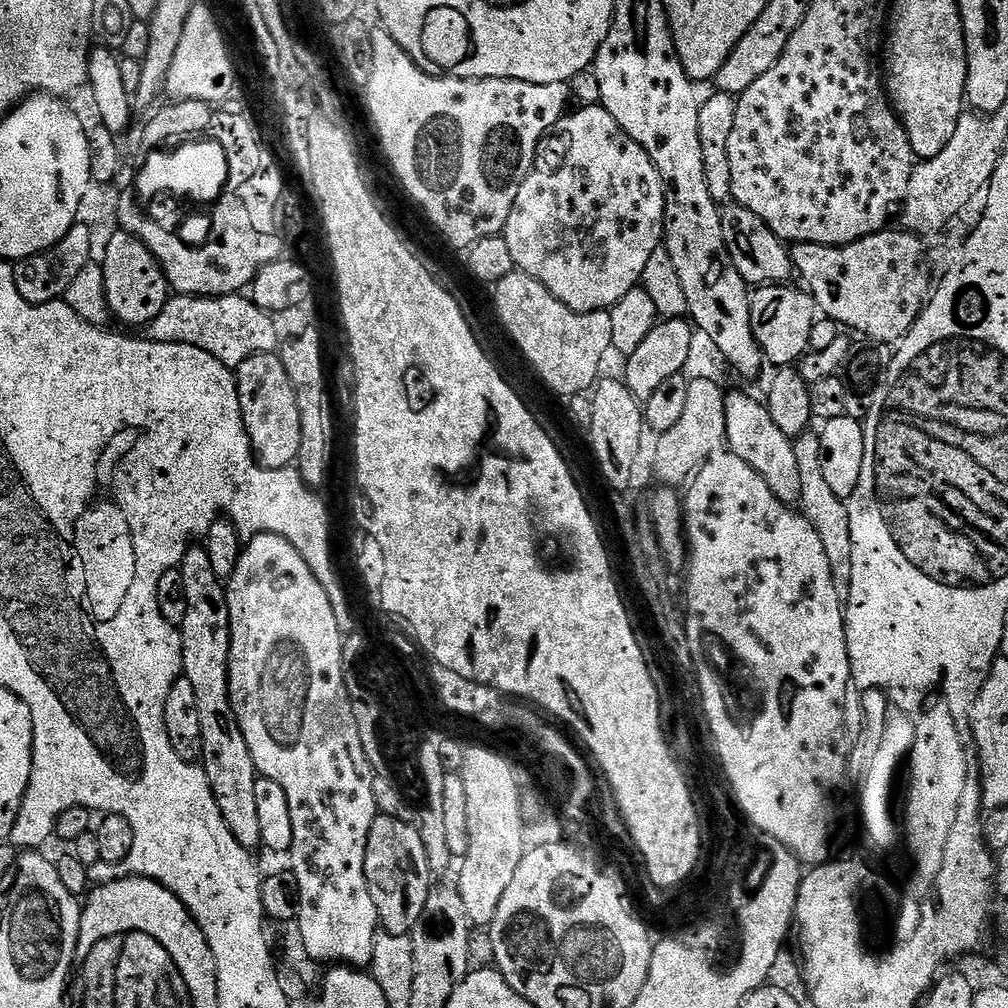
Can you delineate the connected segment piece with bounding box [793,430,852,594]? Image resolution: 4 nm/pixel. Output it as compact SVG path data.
M815 431L803 432L795 437L794 455L798 460L798 471L801 474L801 498L803 515L818 530L818 538L822 538L822 547L826 550L826 562L830 562L832 577L836 589L842 594L847 593L850 574L852 573L852 539L850 538L850 518L848 505L830 490L826 477L822 474L822 446L819 435Z

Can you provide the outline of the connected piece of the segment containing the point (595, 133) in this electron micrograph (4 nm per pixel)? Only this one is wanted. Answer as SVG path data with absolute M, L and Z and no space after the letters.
M580 106L577 109L577 112L573 116L571 113L566 120L568 140L571 143L566 164L556 172L534 170L528 175L526 182L522 182L522 190L518 190L518 198L510 210L510 218L506 222L502 235L506 246L510 246L510 258L514 258L516 268L521 272L530 274L530 278L542 282L542 286L546 286L546 290L550 290L550 294L554 294L554 298L558 298L575 312L603 312L611 310L620 299L638 287L643 278L646 262L650 262L651 254L662 245L665 183L659 170L654 166L654 162L649 158L646 149L638 142L634 142L634 138L630 138L630 134L626 134L626 130L622 130L622 126L618 126L618 122L614 122L614 118L604 107Z

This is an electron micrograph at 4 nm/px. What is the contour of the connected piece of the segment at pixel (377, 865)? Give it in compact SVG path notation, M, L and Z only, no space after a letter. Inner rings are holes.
M377 815L366 842L364 873L370 898L374 898L378 910L379 927L389 936L407 937L424 919L428 895L434 890L434 877L419 827L402 818Z

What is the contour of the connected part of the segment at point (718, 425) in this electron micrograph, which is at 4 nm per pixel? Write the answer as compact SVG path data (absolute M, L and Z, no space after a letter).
M705 378L689 380L688 384L689 394L682 418L670 430L659 433L660 441L656 444L656 476L664 486L687 485L700 471L700 467L726 444L725 390L720 389L719 383Z

